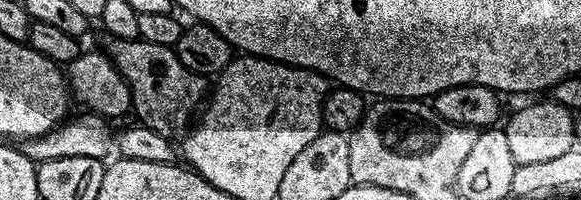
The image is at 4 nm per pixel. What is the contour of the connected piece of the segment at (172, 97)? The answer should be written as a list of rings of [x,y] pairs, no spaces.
[[[107,38],[105,42],[105,54],[110,56],[114,68],[121,73],[128,85],[133,114],[138,114],[137,122],[148,129],[156,129],[156,133],[167,137],[185,132],[207,98],[207,76],[182,65],[175,48],[152,45],[152,41],[140,38]]]

